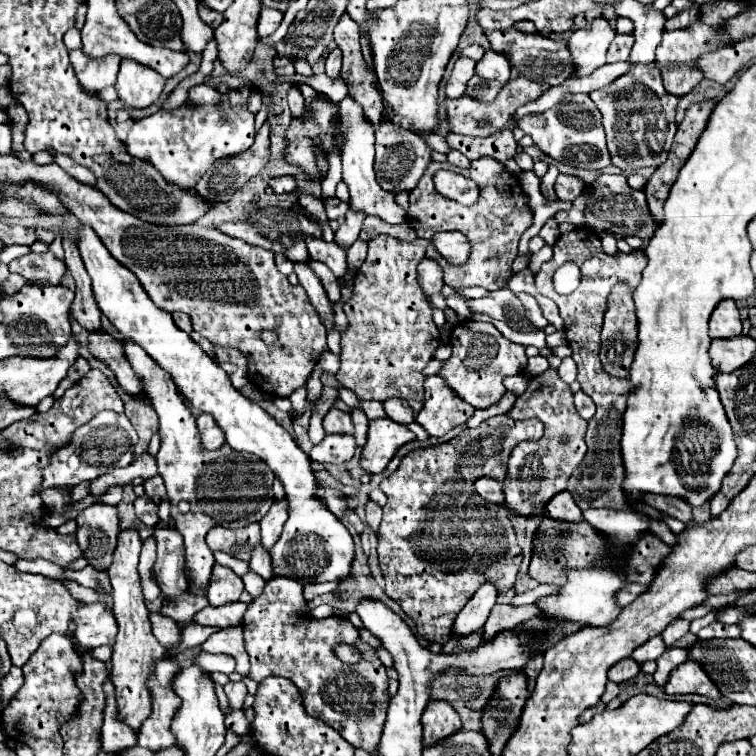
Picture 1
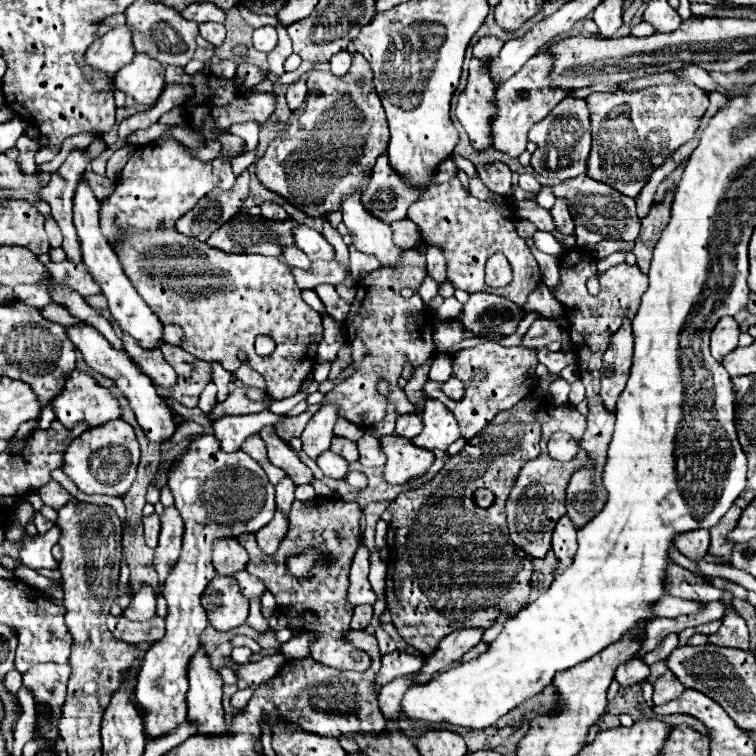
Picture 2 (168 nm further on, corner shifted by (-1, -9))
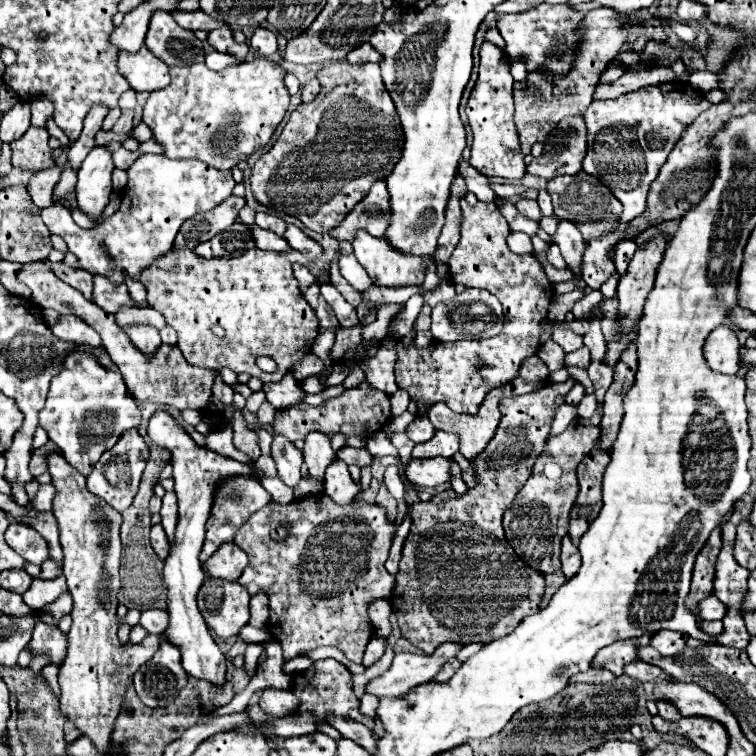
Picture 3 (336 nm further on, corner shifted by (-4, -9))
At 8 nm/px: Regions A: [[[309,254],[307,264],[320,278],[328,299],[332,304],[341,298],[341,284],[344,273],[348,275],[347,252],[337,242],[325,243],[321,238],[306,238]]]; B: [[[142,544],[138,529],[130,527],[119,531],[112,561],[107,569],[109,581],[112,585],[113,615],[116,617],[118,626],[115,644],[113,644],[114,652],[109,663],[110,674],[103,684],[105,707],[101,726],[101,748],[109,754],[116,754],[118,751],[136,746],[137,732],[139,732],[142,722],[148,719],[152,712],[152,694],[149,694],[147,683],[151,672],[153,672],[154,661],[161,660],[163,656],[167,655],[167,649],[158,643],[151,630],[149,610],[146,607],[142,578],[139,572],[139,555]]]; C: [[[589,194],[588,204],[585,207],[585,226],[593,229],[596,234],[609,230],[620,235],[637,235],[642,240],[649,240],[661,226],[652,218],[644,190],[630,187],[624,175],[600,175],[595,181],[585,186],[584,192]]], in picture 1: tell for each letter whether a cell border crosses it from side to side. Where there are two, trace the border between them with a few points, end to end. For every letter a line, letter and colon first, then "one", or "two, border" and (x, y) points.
A: two, border (309, 261), (323, 262), (341, 280)
B: two, border (110, 675), (112, 687), (115, 691), (116, 715), (136, 732)
C: one

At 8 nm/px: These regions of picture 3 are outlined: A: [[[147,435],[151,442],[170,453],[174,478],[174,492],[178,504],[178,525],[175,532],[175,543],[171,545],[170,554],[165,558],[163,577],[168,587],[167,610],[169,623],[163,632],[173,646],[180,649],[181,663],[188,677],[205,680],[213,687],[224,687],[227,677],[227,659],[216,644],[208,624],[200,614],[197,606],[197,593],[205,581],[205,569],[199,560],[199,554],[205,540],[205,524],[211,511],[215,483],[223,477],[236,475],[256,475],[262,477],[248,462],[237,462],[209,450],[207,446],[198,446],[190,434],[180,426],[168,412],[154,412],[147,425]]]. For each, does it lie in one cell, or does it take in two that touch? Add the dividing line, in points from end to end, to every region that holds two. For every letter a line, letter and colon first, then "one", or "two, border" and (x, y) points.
A: one

